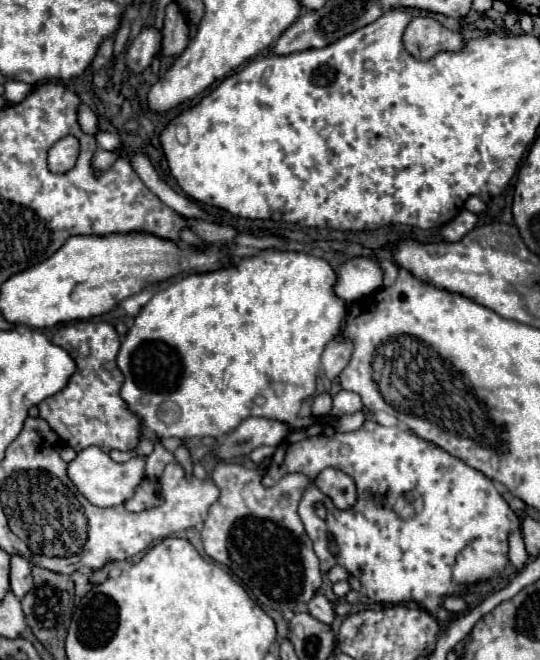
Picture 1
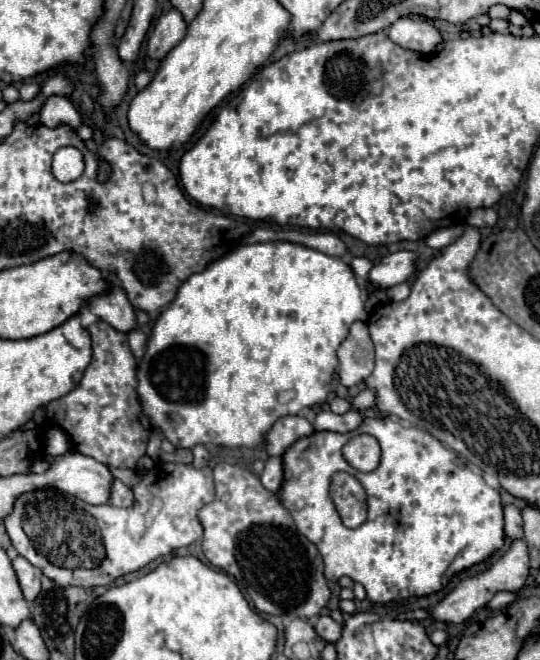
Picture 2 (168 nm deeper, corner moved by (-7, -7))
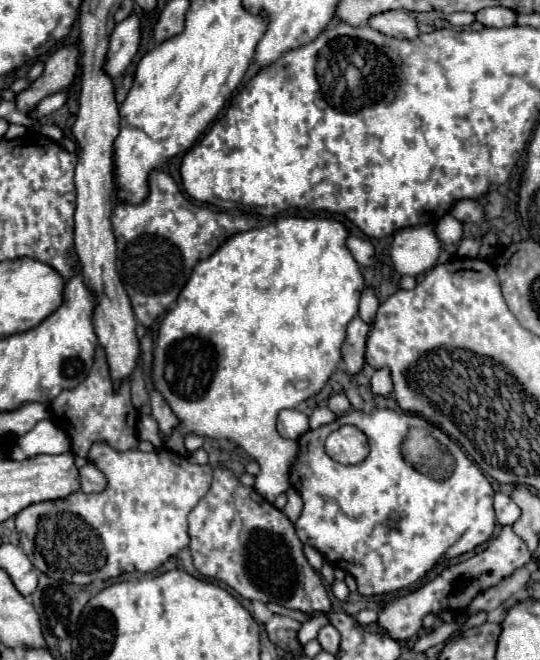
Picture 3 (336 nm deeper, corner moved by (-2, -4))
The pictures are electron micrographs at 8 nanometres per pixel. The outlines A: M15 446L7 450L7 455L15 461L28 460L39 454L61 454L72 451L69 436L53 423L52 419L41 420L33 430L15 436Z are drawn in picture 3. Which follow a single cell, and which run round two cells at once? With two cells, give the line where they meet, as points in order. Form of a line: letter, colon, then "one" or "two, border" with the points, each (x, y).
A: one

